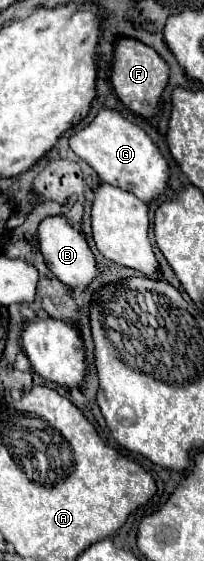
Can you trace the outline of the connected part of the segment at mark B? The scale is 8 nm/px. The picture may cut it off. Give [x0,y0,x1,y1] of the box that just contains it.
[39,217,99,291]

